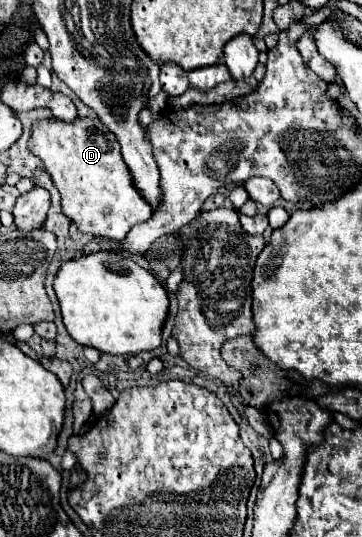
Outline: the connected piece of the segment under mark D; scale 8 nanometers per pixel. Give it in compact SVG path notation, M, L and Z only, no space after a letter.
M76 118L76 122L36 122L28 146L32 154L42 158L48 174L60 190L62 212L80 232L120 240L120 236L128 234L132 226L150 218L150 204L134 186L116 136L100 120Z

